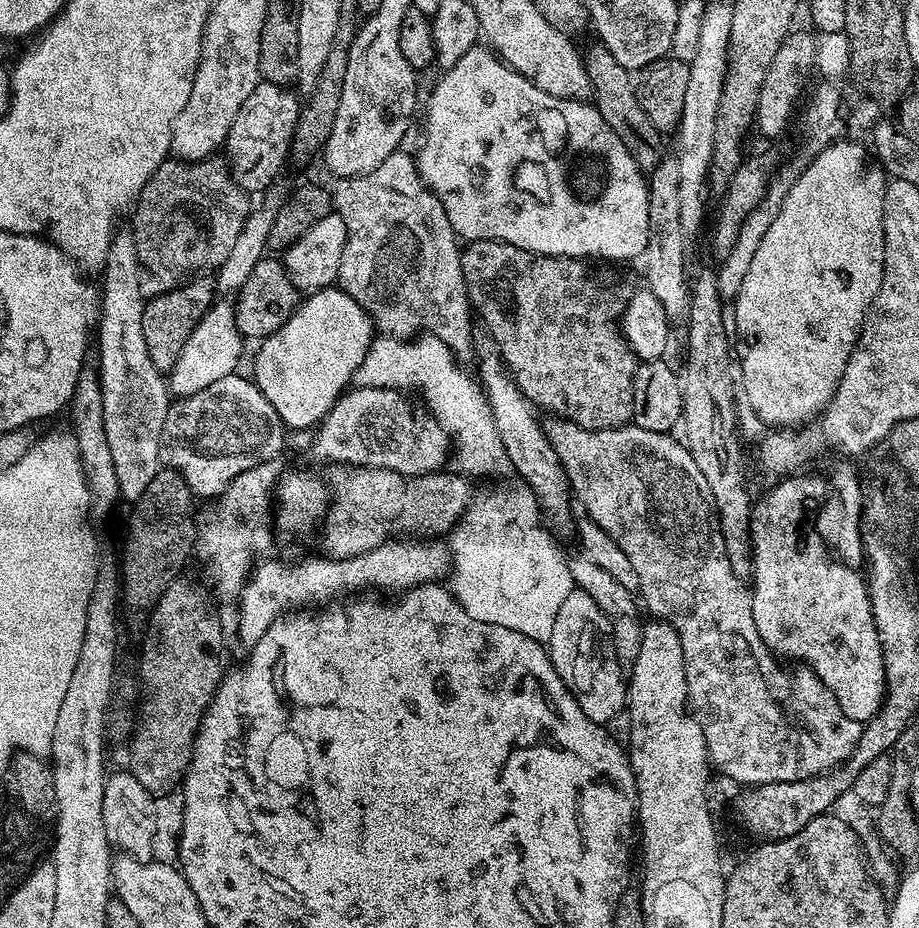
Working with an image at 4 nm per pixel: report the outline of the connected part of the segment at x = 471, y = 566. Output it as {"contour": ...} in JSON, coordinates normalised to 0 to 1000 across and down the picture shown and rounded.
{"contour":[[[544,526],[527,536],[515,538],[496,568],[485,578],[490,596],[490,637],[496,647],[520,670],[551,675],[564,679],[572,688],[595,692],[603,679],[603,666],[625,633],[616,599],[609,596],[602,574],[594,568],[583,536],[565,530],[561,526]]]}

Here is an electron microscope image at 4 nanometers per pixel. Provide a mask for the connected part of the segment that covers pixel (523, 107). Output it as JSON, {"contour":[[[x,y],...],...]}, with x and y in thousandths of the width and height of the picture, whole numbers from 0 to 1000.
{"contour":[[[531,50],[507,54],[507,58],[503,58],[503,63],[498,63],[498,67],[494,67],[494,71],[482,81],[470,95],[470,103],[479,108],[479,112],[468,113],[461,125],[461,156],[457,165],[452,165],[450,171],[457,191],[481,218],[481,226],[485,226],[485,235],[490,235],[490,244],[502,260],[557,259],[557,263],[570,263],[570,267],[583,267],[583,272],[649,272],[649,276],[676,276],[680,282],[702,275],[706,195],[690,175],[686,162],[681,162],[681,153],[677,153],[677,149],[664,140],[659,127],[655,127],[650,116],[634,108],[613,108],[603,106],[603,101],[594,101],[594,97],[585,97],[585,93],[554,73]]]}

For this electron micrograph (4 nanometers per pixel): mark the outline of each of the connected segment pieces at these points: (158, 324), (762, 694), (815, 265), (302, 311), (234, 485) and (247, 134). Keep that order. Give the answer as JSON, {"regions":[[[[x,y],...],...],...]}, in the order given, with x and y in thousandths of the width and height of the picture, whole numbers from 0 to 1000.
{"regions":[[[[219,295],[198,309],[164,320],[158,327],[155,364],[159,364],[159,381],[163,381],[163,390],[168,390],[173,401],[186,402],[189,390],[194,390],[194,381],[198,381],[198,373],[202,373],[202,364],[207,364],[211,351],[226,337],[236,319],[234,301],[230,296]]],[[[601,450],[597,454],[594,457],[596,471],[612,498],[614,510],[618,513],[626,538],[628,534],[632,545],[640,551],[637,552],[639,559],[655,567],[655,571],[659,571],[659,575],[664,575],[664,580],[668,580],[668,584],[672,584],[672,588],[677,588],[681,601],[686,601],[686,607],[690,610],[690,619],[694,619],[694,631],[696,633],[694,642],[700,654],[704,658],[706,655],[711,665],[724,668],[726,672],[732,672],[736,677],[736,682],[742,694],[742,709],[746,718],[749,762],[764,782],[774,827],[778,831],[780,828],[786,835],[810,845],[805,847],[822,847],[824,845],[876,841],[882,836],[891,836],[902,828],[915,823],[927,811],[934,800],[938,783],[937,777],[925,774],[918,768],[916,761],[912,761],[908,748],[885,726],[882,720],[862,718],[862,721],[856,724],[855,721],[849,720],[850,712],[834,696],[834,692],[829,692],[829,688],[825,683],[825,675],[820,675],[817,637],[812,633],[811,626],[802,623],[799,614],[794,614],[794,601],[790,601],[790,584],[786,580],[786,571],[777,545],[777,532],[773,532],[773,523],[768,520],[768,515],[764,515],[760,501],[756,500],[753,490],[749,488],[748,482],[737,471],[736,475],[734,469],[695,461],[691,455],[681,456],[676,461],[656,461],[644,466],[641,461],[634,461],[619,453]]],[[[915,149],[909,155],[903,155],[899,162],[894,162],[889,168],[882,169],[879,173],[879,180],[872,185],[868,193],[862,198],[862,204],[855,209],[855,213],[851,218],[851,222],[847,226],[847,235],[842,235],[842,239],[838,239],[838,248],[834,248],[832,254],[829,255],[829,262],[825,265],[825,270],[820,274],[820,278],[816,281],[816,291],[812,291],[812,300],[807,300],[807,313],[803,313],[803,317],[799,321],[801,328],[801,349],[799,345],[799,384],[810,395],[810,418],[807,414],[807,427],[816,433],[816,439],[827,452],[828,458],[835,459],[837,462],[845,461],[866,461],[867,459],[878,458],[880,455],[887,454],[896,444],[897,439],[905,432],[905,426],[912,420],[912,412],[916,412],[916,403],[921,399],[921,390],[925,390],[925,381],[929,377],[929,373],[934,369],[936,358],[940,353],[940,345],[945,342],[945,334],[949,331],[951,321],[958,311],[960,304],[960,295],[962,294],[962,204],[964,202],[964,186],[956,176],[951,171],[950,165],[943,158],[939,159],[936,155],[926,155],[923,149]]],[[[355,309],[338,316],[303,357],[282,367],[280,375],[283,376],[274,388],[272,405],[285,425],[289,425],[289,433],[303,442],[303,450],[309,456],[310,462],[339,463],[384,413],[390,394],[394,394],[406,365],[407,350],[398,334],[394,334],[394,330],[390,330],[390,325],[385,325],[385,321],[381,321],[373,310]]],[[[291,496],[287,500],[259,511],[234,536],[226,548],[219,551],[213,567],[212,598],[218,598],[226,621],[231,624],[230,637],[244,647],[256,648],[266,635],[266,627],[275,611],[277,595],[287,595],[296,586],[298,556],[294,544],[298,539],[298,527],[307,512],[300,496]]],[[[279,91],[276,97],[272,97],[272,106],[263,110],[263,119],[259,119],[259,127],[255,127],[255,136],[250,136],[250,144],[246,152],[247,176],[257,194],[258,200],[264,207],[271,209],[287,209],[301,197],[300,189],[309,181],[309,176],[314,176],[318,163],[318,141],[322,139],[322,133],[326,126],[329,115],[323,100],[317,94],[307,91]]]]}

